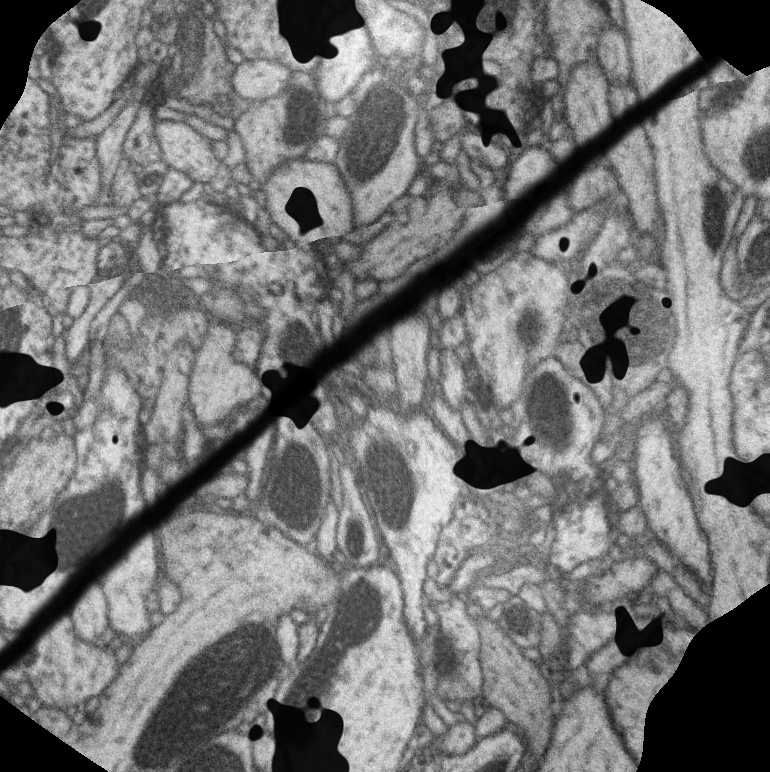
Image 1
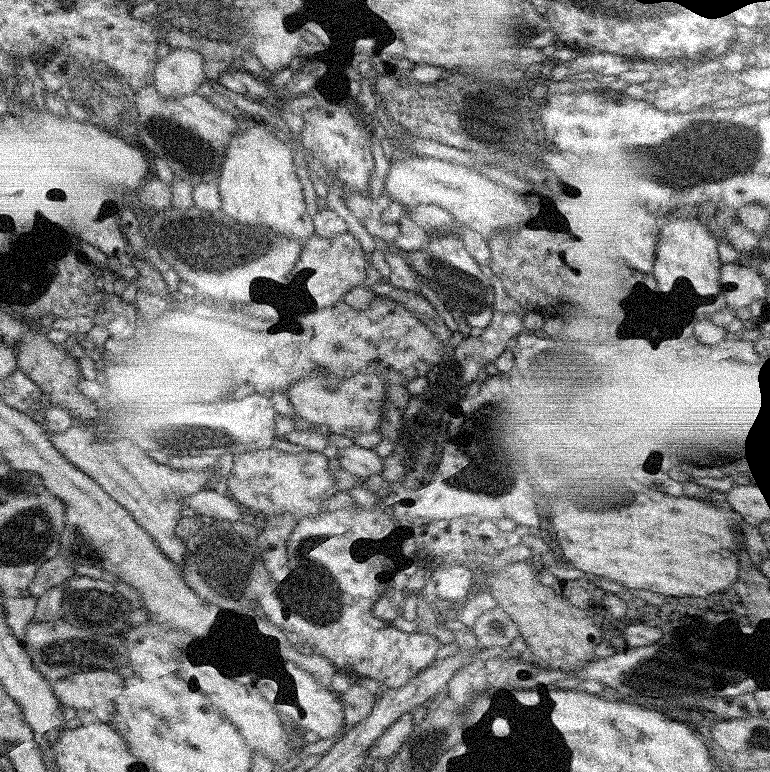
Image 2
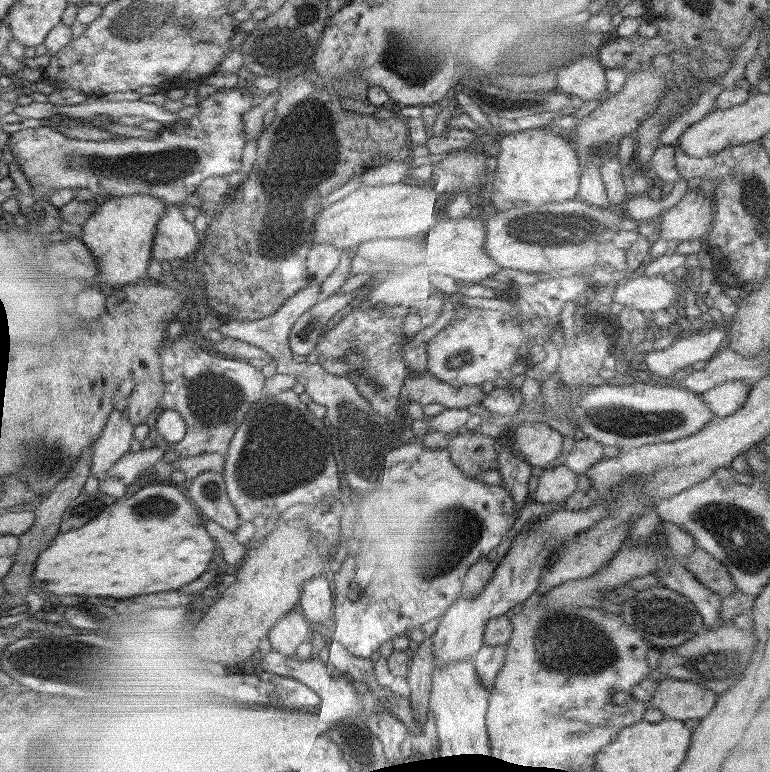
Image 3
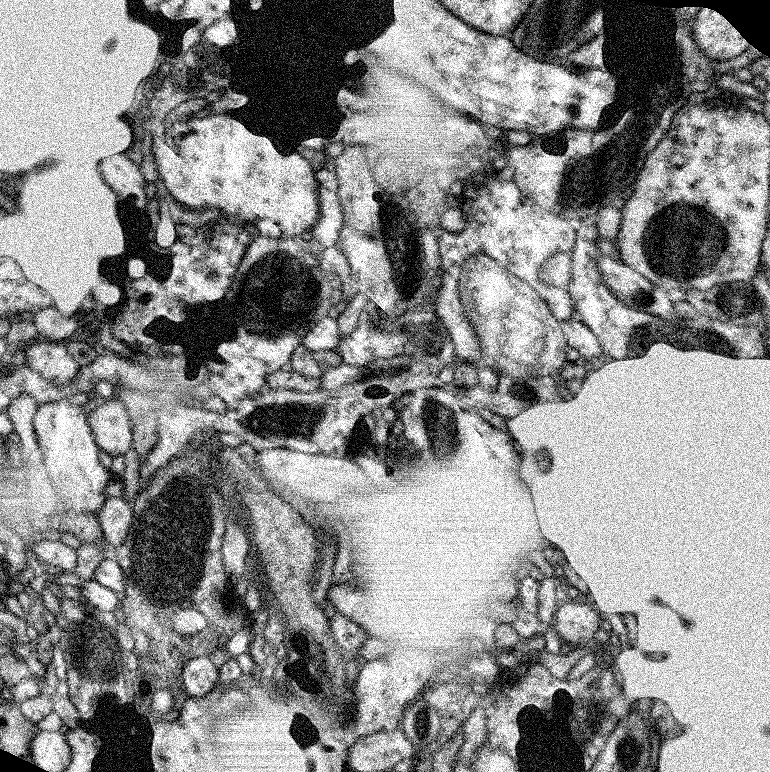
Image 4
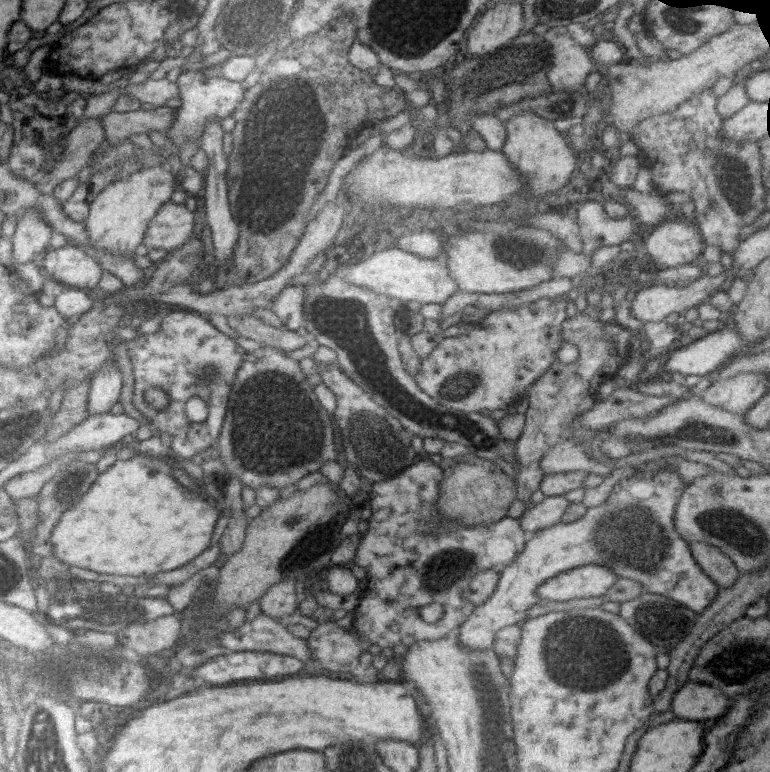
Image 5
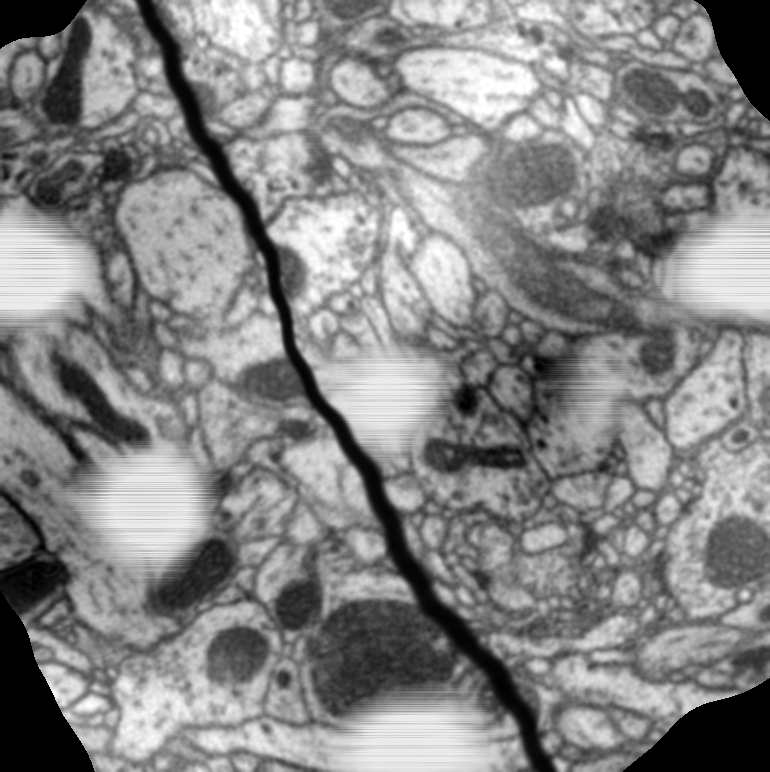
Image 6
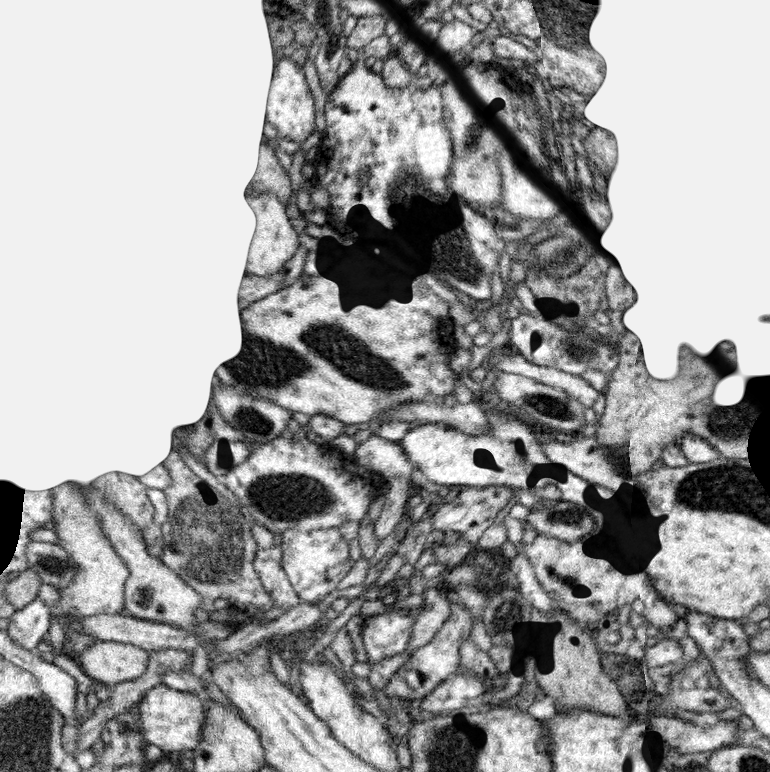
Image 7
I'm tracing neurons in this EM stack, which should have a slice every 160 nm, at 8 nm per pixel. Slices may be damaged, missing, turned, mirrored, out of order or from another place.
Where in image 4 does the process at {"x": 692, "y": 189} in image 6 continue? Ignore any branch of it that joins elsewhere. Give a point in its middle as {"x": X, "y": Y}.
{"x": 201, "y": 676}

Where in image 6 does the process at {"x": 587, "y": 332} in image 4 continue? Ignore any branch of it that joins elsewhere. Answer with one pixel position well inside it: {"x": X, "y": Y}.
{"x": 368, "y": 546}

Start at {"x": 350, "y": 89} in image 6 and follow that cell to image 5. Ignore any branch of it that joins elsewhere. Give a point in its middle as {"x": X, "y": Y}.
{"x": 72, "y": 266}

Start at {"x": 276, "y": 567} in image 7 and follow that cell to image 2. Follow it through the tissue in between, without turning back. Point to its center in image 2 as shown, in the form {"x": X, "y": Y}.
{"x": 270, "y": 540}

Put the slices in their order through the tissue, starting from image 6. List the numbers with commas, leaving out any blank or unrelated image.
6, 4, 5, 3, 2, 1, 7

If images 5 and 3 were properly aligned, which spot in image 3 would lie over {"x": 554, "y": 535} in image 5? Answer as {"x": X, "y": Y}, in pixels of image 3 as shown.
{"x": 547, "y": 512}

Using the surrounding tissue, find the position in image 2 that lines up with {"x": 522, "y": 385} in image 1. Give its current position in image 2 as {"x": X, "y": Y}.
{"x": 325, "y": 529}

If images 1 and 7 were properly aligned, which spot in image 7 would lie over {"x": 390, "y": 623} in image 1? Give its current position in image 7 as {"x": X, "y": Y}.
{"x": 611, "y": 486}

